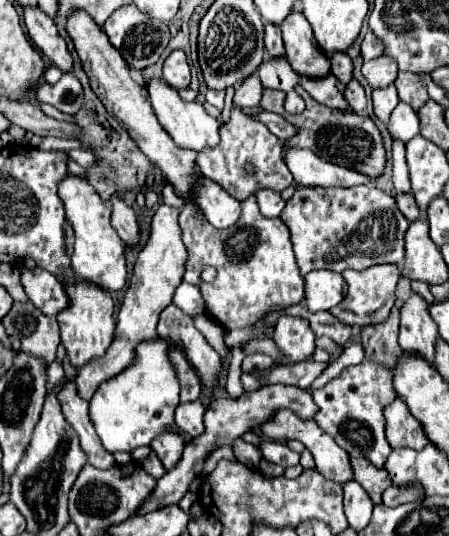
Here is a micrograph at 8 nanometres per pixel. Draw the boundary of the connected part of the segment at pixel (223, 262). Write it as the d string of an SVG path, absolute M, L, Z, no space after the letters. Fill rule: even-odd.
M254 195L244 199L240 207L240 219L228 229L212 227L198 205L184 205L178 215L188 251L184 281L200 289L206 301L206 313L222 329L252 325L266 313L272 313L274 307L292 307L304 301L304 277L296 265L288 227L280 219L266 219ZM204 267L216 269L212 283L200 279Z

